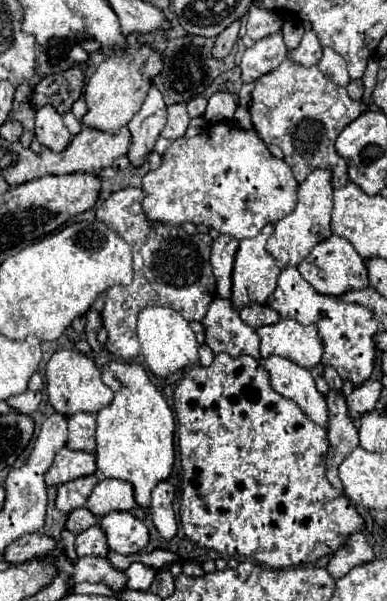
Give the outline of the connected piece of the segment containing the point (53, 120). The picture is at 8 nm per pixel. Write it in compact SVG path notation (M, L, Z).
M44 106L36 112L36 128L34 128L36 140L50 148L52 152L62 152L62 148L68 148L72 136L66 130L62 116L52 108L52 106Z

